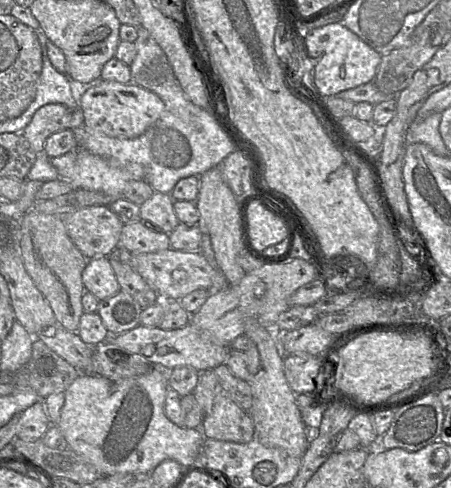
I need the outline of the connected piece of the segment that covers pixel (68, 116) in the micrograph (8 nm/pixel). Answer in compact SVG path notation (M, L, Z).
M47 104L39 108L21 134L29 142L31 149L39 153L44 149L46 139L64 129L83 126L84 116L79 108L69 109L63 104Z

